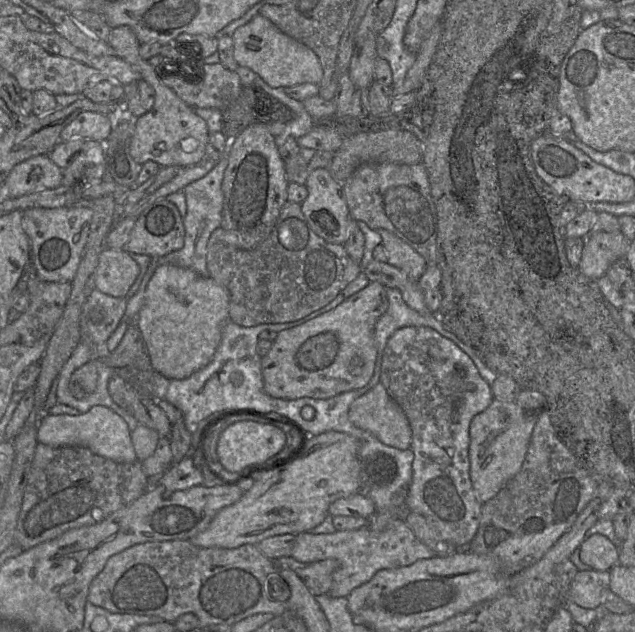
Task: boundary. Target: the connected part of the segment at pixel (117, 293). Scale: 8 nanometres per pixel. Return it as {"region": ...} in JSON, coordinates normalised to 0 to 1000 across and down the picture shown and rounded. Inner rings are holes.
{"region":[[[164,391],[154,407],[148,456],[167,467],[195,472],[219,432],[219,419],[202,399]]]}

